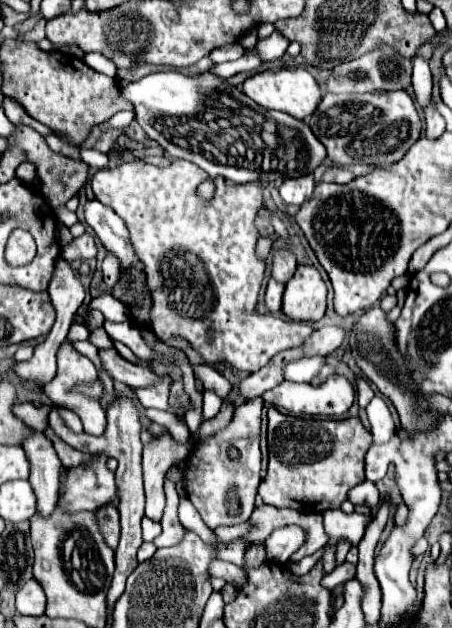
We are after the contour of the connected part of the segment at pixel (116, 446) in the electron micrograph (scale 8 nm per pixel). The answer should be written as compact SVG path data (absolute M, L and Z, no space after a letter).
M119 397L111 407L109 407L109 417L107 417L107 429L101 437L91 437L85 433L73 433L61 419L61 415L57 413L57 409L53 409L49 413L49 425L55 431L55 435L59 439L63 439L67 445L71 445L73 449L85 451L85 453L107 453L109 457L115 457L119 461L119 467L115 471L115 483L117 483L117 509L121 515L121 539L119 545L115 549L115 575L113 575L113 583L109 587L107 593L107 603L109 609L115 605L115 601L119 599L119 593L123 593L125 589L125 581L131 573L131 569L135 569L137 565L137 549L143 543L141 539L141 519L143 519L143 507L145 507L145 493L143 493L143 477L141 477L141 423L139 423L139 413L135 409L135 405L129 399Z

